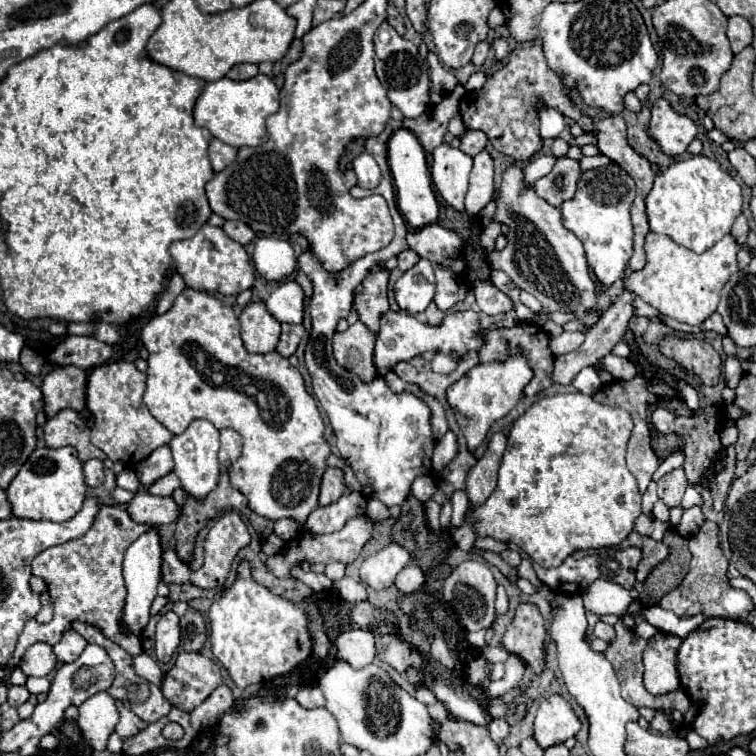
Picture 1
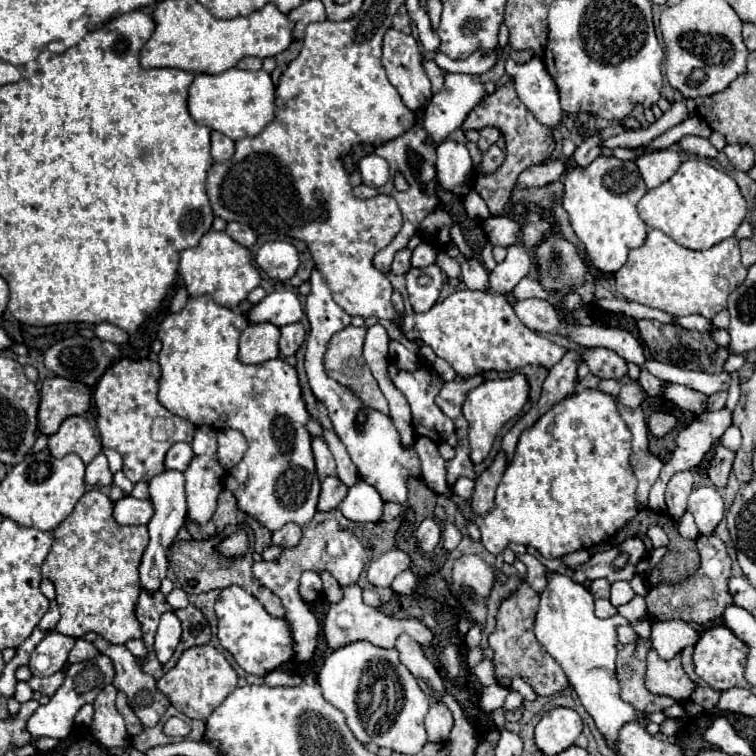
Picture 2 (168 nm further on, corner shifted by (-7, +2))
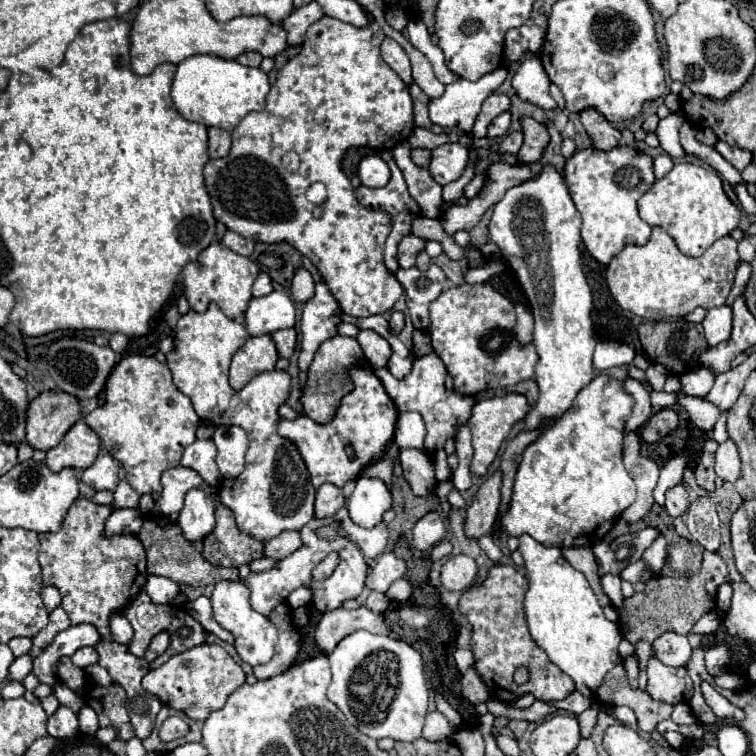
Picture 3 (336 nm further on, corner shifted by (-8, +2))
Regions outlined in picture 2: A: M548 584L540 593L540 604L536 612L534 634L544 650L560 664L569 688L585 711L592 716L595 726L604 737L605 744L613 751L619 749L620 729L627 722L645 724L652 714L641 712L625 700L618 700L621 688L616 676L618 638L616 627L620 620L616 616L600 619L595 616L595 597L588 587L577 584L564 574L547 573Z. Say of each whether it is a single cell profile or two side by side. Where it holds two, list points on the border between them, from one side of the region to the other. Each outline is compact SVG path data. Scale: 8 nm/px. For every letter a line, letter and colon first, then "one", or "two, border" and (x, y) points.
A: one

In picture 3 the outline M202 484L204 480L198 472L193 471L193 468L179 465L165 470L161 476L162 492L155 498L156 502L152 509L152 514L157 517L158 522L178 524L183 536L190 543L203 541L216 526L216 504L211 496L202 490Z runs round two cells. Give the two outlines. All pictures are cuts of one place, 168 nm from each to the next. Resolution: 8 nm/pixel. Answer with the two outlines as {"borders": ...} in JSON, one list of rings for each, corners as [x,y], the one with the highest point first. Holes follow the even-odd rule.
{"borders":[[[[179,465],[165,470],[161,476],[162,492],[155,498],[152,514],[160,523],[176,523],[177,515],[184,505],[185,495],[193,488],[202,487],[202,484],[204,480],[193,468]]],[[[193,488],[185,495],[184,505],[177,515],[176,524],[190,543],[203,541],[215,529],[216,504],[200,488]]]]}

